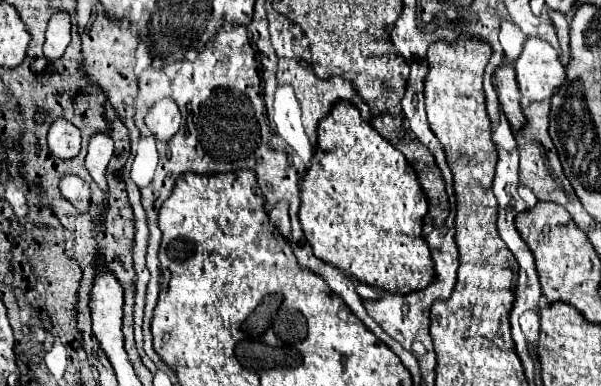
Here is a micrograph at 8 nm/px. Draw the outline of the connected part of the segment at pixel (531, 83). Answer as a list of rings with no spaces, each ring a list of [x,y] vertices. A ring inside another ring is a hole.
[[[529,37],[515,61],[517,85],[527,101],[543,101],[565,81],[557,51],[539,37]]]

